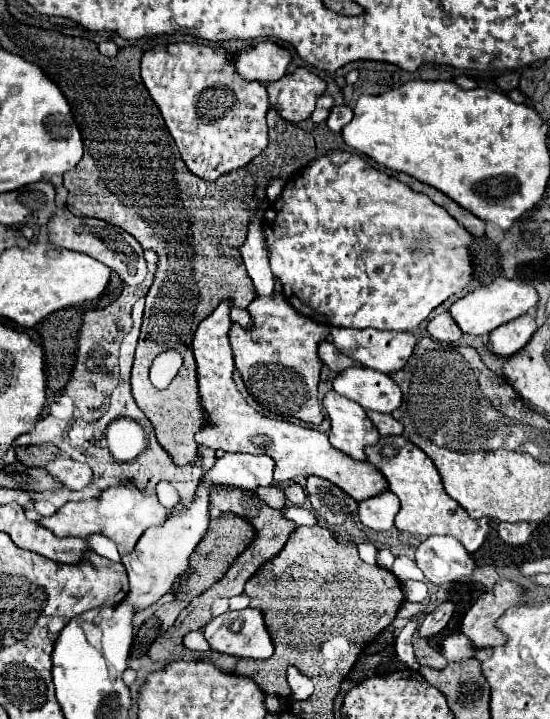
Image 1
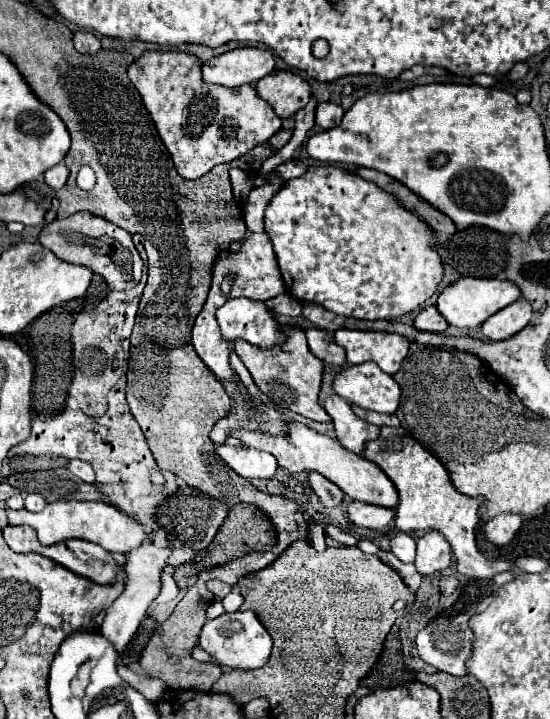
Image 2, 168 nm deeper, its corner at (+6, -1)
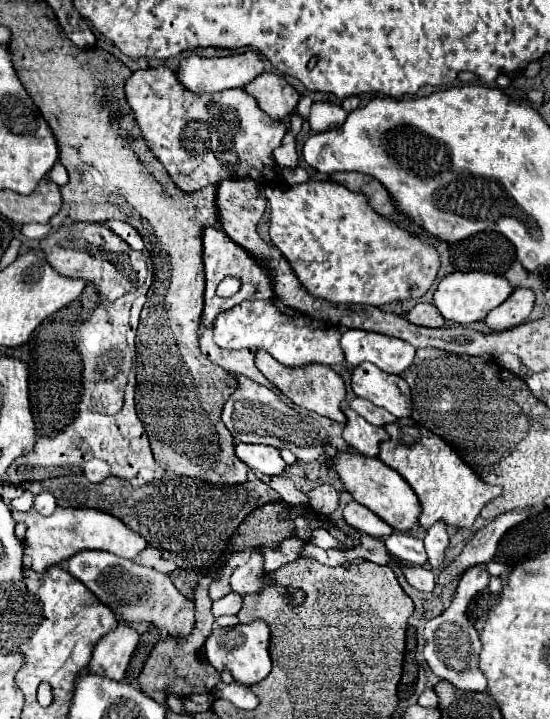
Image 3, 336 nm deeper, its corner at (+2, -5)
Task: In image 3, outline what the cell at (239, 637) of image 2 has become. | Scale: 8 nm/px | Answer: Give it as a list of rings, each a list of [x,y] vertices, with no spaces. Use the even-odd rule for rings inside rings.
[[[254,621],[248,625],[236,625],[230,629],[214,629],[206,639],[206,657],[218,671],[230,671],[236,683],[240,685],[256,685],[264,679],[264,665],[272,665],[268,653],[270,629],[264,621]]]

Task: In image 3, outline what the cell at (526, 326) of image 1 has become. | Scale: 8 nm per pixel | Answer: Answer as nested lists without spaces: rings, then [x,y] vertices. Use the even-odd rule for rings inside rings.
[[[516,287],[510,297],[504,301],[504,305],[498,305],[496,309],[492,309],[484,323],[492,329],[492,331],[504,331],[504,329],[512,329],[520,323],[526,321],[526,317],[530,315],[534,307],[534,293],[532,289],[526,287]]]

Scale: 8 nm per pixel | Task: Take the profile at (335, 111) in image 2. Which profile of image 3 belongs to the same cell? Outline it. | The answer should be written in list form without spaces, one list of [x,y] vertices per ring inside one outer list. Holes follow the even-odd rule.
[[[318,101],[312,103],[310,109],[310,117],[308,123],[312,127],[312,131],[328,131],[328,129],[336,129],[346,121],[346,111],[334,103],[326,103],[326,101]]]

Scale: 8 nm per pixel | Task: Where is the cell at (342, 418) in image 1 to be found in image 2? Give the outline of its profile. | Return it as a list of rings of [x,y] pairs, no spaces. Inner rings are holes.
[[[330,395],[324,401],[324,409],[334,421],[334,431],[336,431],[338,443],[356,455],[360,455],[364,451],[364,445],[368,441],[372,441],[380,435],[378,427],[356,417],[350,409],[350,403],[338,395]]]

